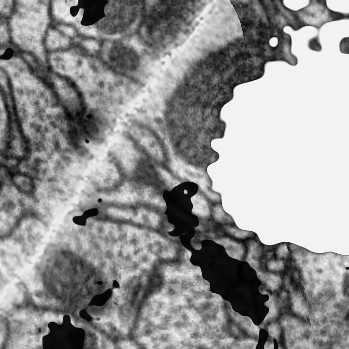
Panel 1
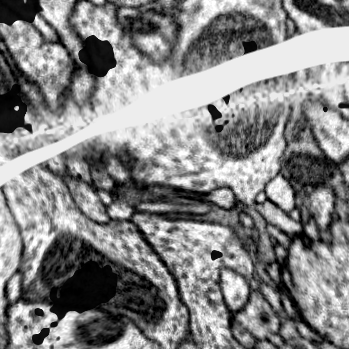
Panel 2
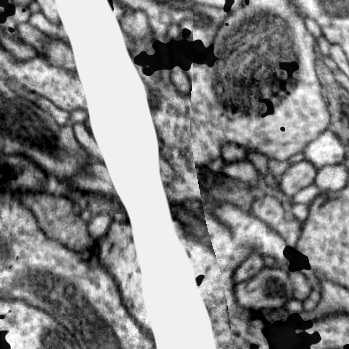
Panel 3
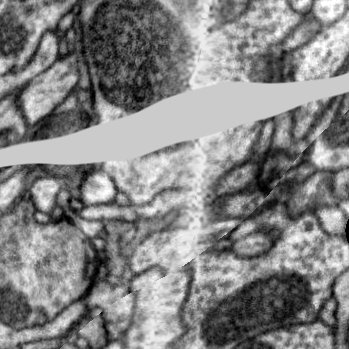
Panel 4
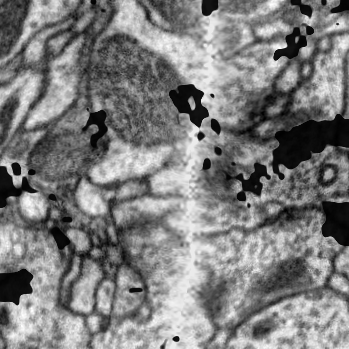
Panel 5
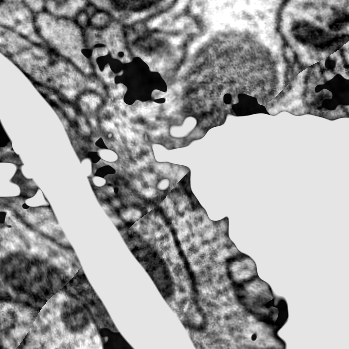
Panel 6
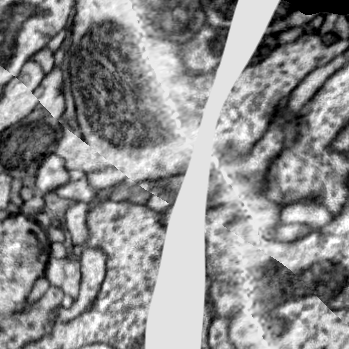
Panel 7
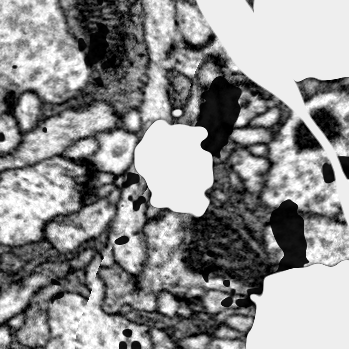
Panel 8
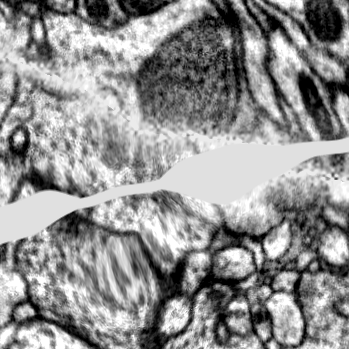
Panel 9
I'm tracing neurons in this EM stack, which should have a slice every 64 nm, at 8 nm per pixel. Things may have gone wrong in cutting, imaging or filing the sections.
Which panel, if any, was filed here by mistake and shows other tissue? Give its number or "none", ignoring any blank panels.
8

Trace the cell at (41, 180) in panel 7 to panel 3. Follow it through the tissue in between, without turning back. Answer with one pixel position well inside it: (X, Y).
(326, 149)

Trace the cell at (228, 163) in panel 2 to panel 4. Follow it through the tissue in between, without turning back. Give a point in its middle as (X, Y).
(156, 77)

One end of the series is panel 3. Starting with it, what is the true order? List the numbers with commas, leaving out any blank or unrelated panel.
3, 6, 2, 4, 7, 1, 5, 9

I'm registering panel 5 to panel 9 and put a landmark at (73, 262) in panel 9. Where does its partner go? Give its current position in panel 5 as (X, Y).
(287, 242)

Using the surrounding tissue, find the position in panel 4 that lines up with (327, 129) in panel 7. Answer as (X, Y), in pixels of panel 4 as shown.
(319, 116)

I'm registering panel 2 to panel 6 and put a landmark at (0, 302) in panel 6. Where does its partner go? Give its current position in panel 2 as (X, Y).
(22, 298)

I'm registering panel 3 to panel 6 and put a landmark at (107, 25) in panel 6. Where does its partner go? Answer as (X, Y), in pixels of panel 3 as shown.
(139, 28)

